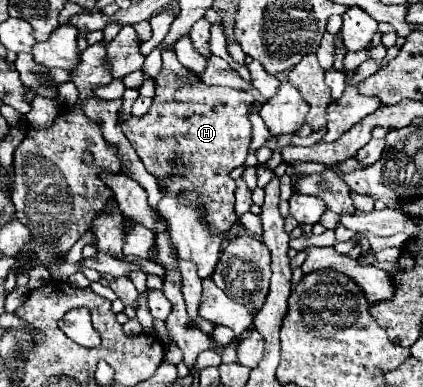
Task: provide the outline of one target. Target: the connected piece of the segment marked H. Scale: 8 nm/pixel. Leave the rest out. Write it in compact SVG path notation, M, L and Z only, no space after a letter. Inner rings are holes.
M174 51L162 53L164 65L162 73L154 79L155 95L154 103L150 111L142 117L130 117L122 123L122 131L136 149L138 157L146 165L146 171L156 177L162 193L182 199L194 209L202 209L202 219L210 227L212 235L226 233L234 221L234 193L236 193L236 181L230 177L230 171L240 167L246 161L248 145L250 145L250 109L256 103L258 91L236 91L228 87L208 87L200 81L200 77L186 67L180 65ZM176 167L184 167L180 175L172 177L172 171Z

